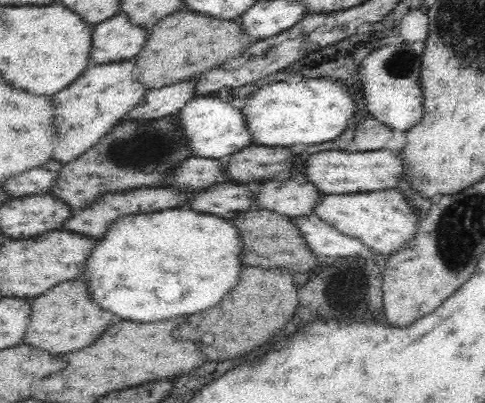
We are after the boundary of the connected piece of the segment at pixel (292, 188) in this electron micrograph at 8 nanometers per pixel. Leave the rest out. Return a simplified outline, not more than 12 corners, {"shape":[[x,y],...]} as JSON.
{"shape":[[289,176],[255,183],[258,209],[314,214],[327,195]]}

